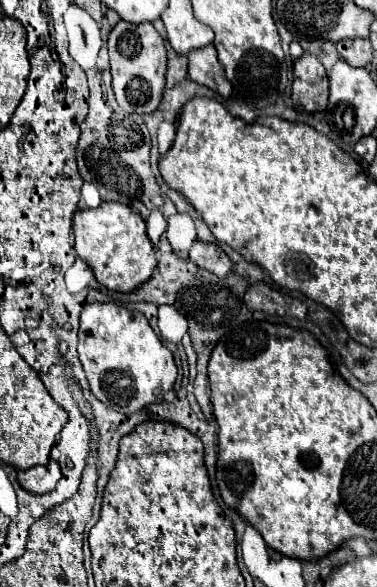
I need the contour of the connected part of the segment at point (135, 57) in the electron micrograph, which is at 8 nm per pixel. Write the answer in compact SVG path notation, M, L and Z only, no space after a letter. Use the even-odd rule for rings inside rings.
M120 21L108 35L108 55L110 55L110 71L112 71L112 89L118 105L128 113L154 113L162 101L166 87L166 47L160 33L152 27L152 23L128 23Z

